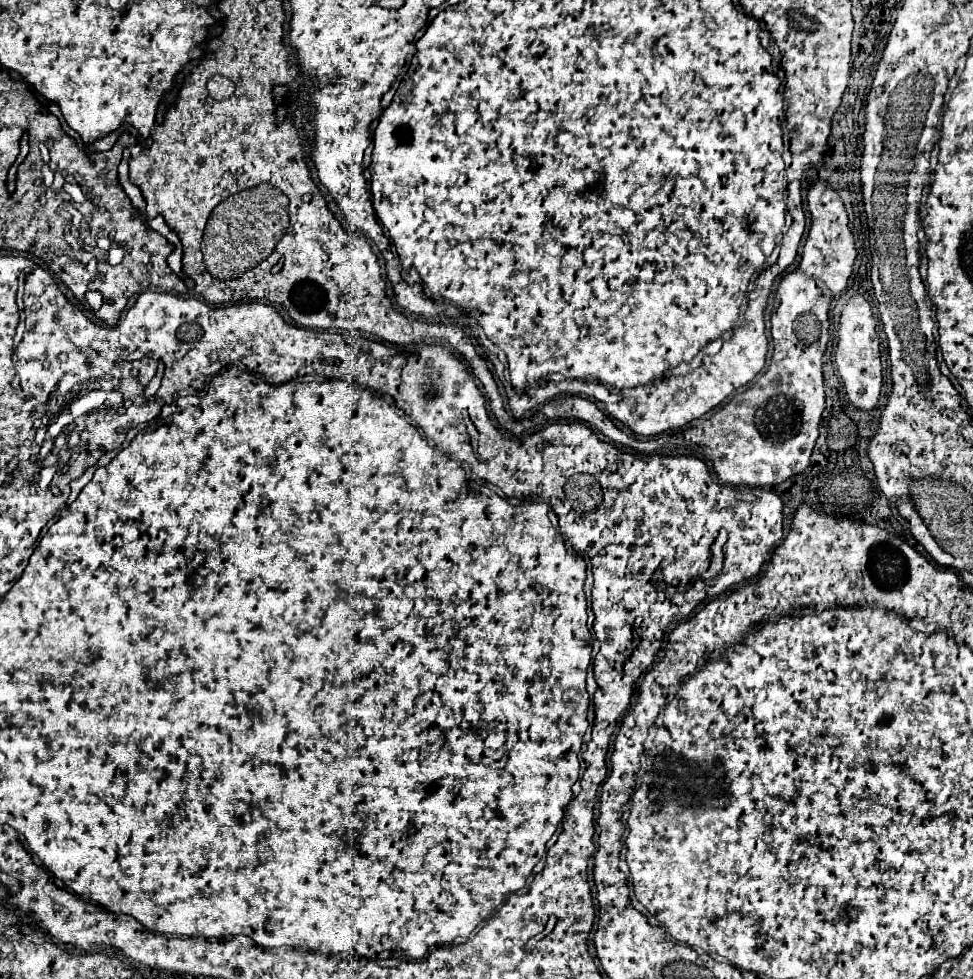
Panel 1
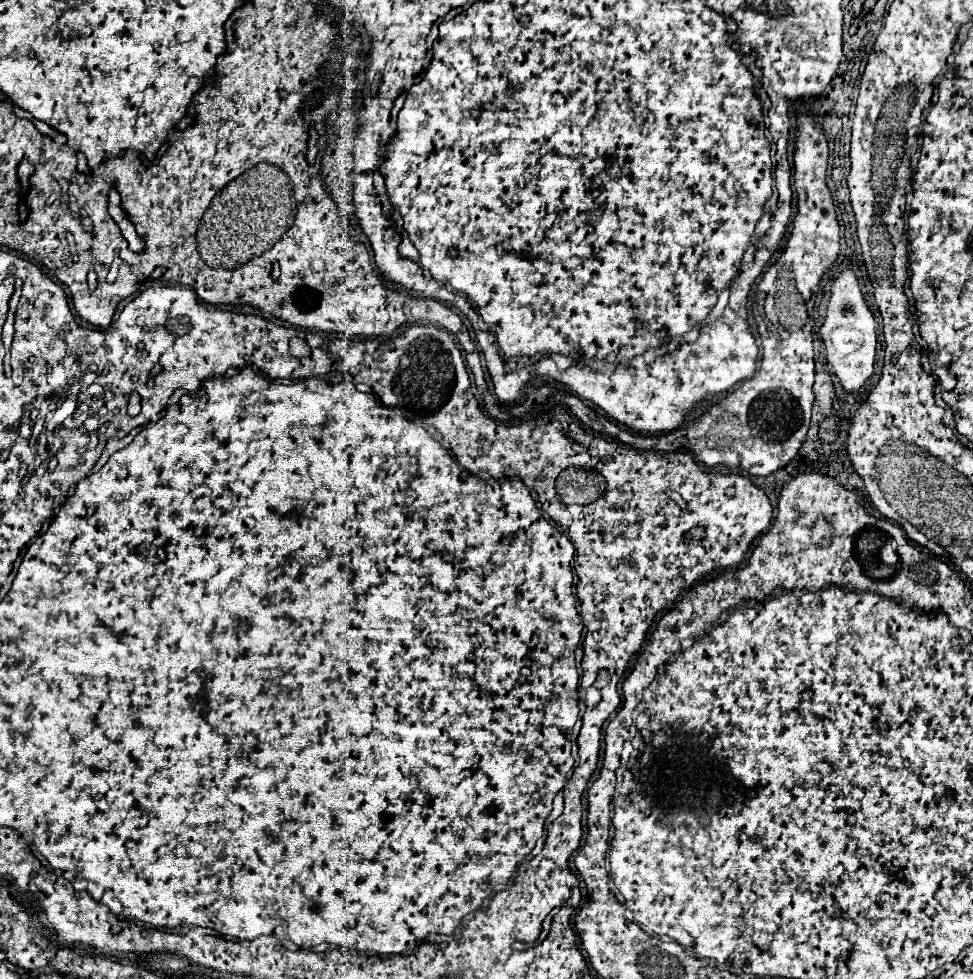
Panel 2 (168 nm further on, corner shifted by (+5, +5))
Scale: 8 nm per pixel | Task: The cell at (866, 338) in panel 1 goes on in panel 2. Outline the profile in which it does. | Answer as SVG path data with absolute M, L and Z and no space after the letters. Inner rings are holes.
M844 270L830 288L830 302L826 308L826 320L820 328L820 336L826 346L826 362L842 382L844 390L860 390L874 372L876 356L876 320L868 310L858 286L858 278L852 270Z

